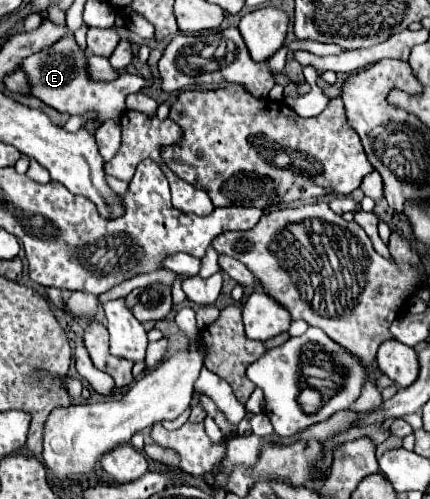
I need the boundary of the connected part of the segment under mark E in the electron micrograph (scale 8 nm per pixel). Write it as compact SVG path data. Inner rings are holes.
M62 37L52 47L38 51L24 59L22 69L28 73L28 79L32 83L32 93L46 105L58 109L60 113L68 115L82 115L82 113L96 113L98 121L106 119L118 119L126 111L124 99L130 93L138 93L146 83L140 75L132 75L128 71L122 71L118 79L104 83L104 81L90 81L86 73L86 55L76 45L72 37Z

